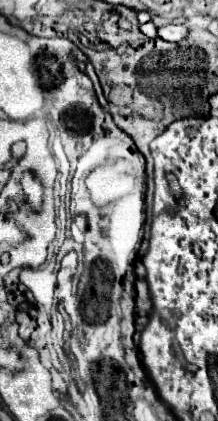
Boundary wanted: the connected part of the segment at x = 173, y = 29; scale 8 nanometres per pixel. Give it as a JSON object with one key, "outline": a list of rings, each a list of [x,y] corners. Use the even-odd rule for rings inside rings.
{"outline":[[[166,24],[166,26],[158,28],[158,38],[168,40],[168,42],[180,42],[186,34],[188,34],[188,30],[182,24]]]}

